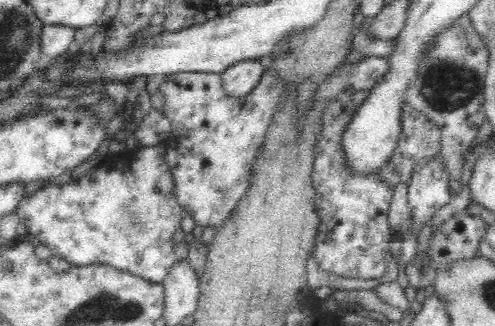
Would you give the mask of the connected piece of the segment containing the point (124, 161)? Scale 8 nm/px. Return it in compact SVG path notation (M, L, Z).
M163 144L157 146L141 146L132 151L126 150L117 154L108 154L103 161L93 166L89 172L79 174L79 176L75 176L75 178L72 178L69 182L65 182L65 184L55 184L53 181L47 182L44 187L41 187L35 192L31 192L31 194L27 194L27 196L21 200L16 210L22 222L26 225L26 234L35 236L37 240L40 240L40 244L50 248L53 255L67 259L74 267L111 266L111 269L116 269L121 273L130 273L135 277L143 278L148 281L161 282L171 269L171 265L177 260L173 234L181 227L182 212L184 209L178 198L177 183L167 163L166 147Z

